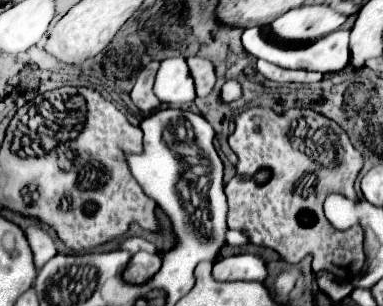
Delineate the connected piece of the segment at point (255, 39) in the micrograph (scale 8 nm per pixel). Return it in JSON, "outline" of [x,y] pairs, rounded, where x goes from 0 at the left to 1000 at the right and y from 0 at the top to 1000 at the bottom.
{"outline":[[[676,88],[640,95],[629,134],[634,134],[634,160],[650,180],[661,180],[671,193],[687,193],[687,199],[702,199],[702,206],[713,206],[723,219],[739,219],[739,225],[796,225],[796,232],[833,232],[833,239],[880,239],[880,232],[901,225],[906,206],[911,206],[911,101],[906,95],[880,95],[875,108],[833,127],[833,134],[817,134],[796,154],[718,147],[676,108]]]}

